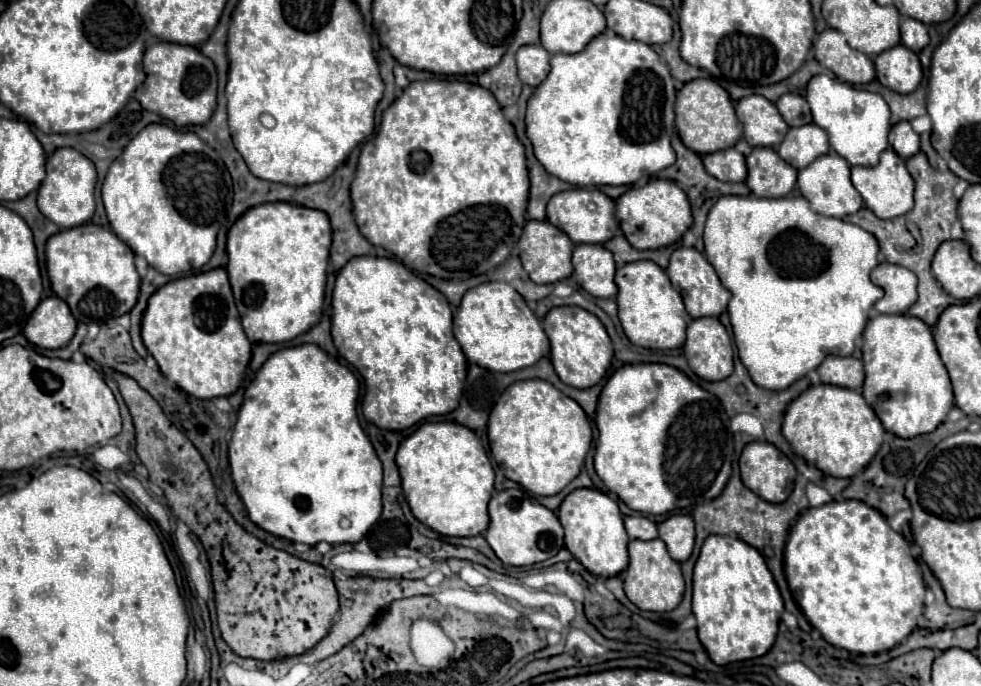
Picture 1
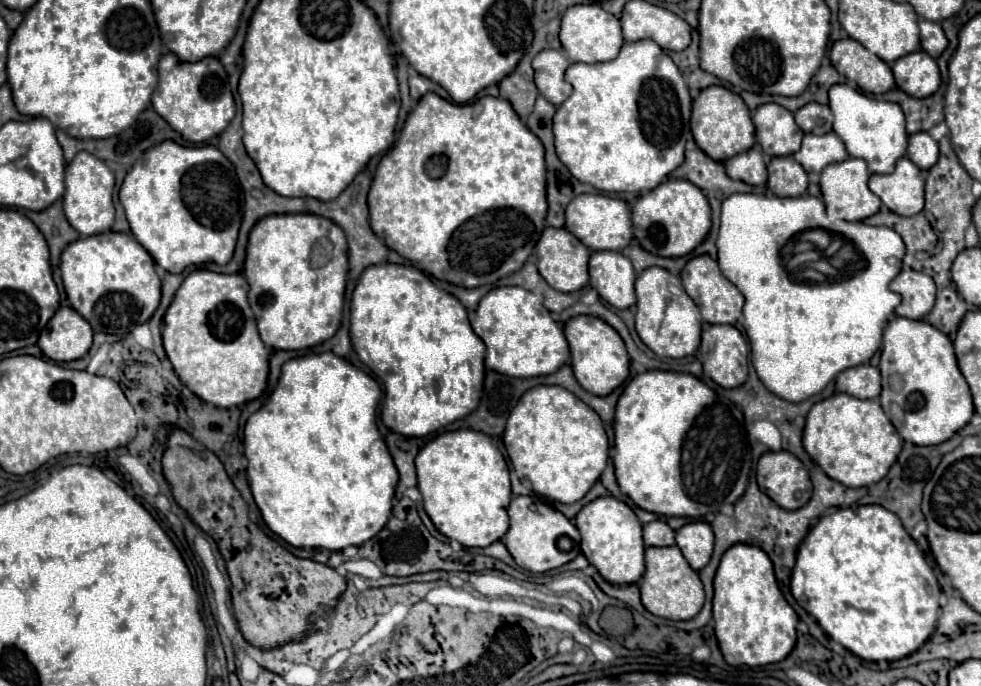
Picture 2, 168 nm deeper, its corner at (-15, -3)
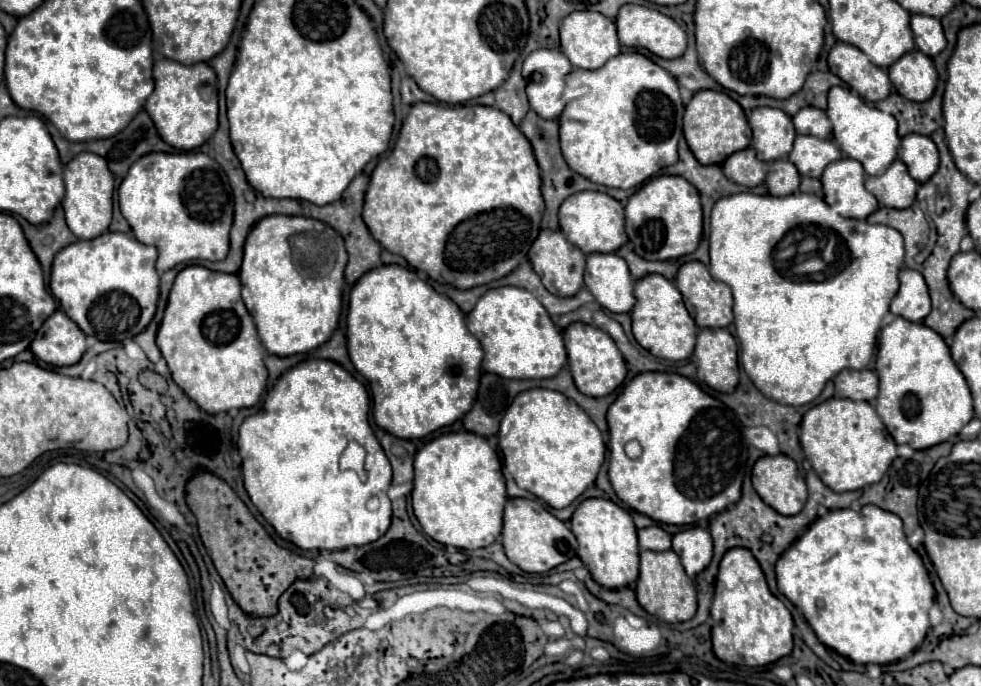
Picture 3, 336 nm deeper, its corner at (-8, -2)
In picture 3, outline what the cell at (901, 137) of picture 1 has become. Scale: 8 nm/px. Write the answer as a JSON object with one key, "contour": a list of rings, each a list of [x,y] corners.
{"contour":[[[917,133],[903,137],[899,159],[905,161],[909,175],[919,183],[925,183],[937,171],[939,165],[939,153],[931,137],[921,137]]]}

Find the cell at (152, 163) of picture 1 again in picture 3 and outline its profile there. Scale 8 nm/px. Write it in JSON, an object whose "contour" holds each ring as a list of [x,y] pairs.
{"contour":[[[147,153],[139,157],[127,177],[119,185],[121,215],[131,225],[131,232],[143,245],[151,245],[159,251],[157,271],[169,271],[183,261],[223,261],[229,253],[229,229],[233,225],[233,193],[221,165],[201,153]]]}

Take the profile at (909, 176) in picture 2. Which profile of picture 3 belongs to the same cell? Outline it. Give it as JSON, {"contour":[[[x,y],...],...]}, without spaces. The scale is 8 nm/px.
{"contour":[[[895,159],[883,175],[865,179],[865,189],[877,197],[879,205],[893,209],[907,209],[915,201],[917,187],[919,183],[907,173],[905,163],[899,159]]]}

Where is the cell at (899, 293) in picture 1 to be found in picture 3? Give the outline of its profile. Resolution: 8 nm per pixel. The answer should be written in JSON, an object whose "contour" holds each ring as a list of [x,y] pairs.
{"contour":[[[901,269],[899,283],[901,287],[895,299],[891,301],[891,313],[907,321],[921,323],[931,311],[931,299],[929,299],[925,279],[921,277],[921,273],[913,269]]]}

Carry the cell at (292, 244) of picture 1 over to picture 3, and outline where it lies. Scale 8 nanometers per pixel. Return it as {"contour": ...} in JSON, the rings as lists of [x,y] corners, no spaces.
{"contour":[[[269,215],[257,221],[245,241],[243,265],[239,269],[239,281],[243,285],[243,303],[259,331],[259,339],[265,349],[273,355],[295,355],[307,353],[323,345],[337,327],[341,311],[341,291],[343,291],[343,269],[347,263],[347,253],[337,239],[337,259],[327,277],[303,279],[293,269],[289,237],[295,233],[311,231],[315,219],[291,217],[291,215]]]}

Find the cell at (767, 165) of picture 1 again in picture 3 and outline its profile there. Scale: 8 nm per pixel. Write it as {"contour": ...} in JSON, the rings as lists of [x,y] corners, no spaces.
{"contour":[[[777,159],[769,163],[765,185],[771,195],[789,195],[799,189],[799,181],[801,181],[801,175],[797,173],[791,161]]]}

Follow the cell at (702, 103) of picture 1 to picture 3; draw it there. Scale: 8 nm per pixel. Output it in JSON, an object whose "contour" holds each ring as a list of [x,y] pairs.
{"contour":[[[711,89],[695,93],[689,101],[683,117],[683,133],[701,165],[721,165],[725,157],[745,149],[751,141],[751,129],[741,105],[727,93]]]}

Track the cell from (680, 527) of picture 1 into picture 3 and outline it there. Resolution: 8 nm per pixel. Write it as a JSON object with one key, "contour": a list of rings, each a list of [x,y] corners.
{"contour":[[[689,527],[675,533],[671,549],[681,557],[685,571],[693,579],[709,565],[713,557],[713,543],[709,531],[703,527]]]}

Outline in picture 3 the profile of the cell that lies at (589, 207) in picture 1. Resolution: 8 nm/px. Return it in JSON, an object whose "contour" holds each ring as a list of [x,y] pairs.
{"contour":[[[601,191],[573,193],[561,203],[559,229],[577,245],[583,253],[613,253],[627,243],[625,237],[624,206],[617,199]]]}

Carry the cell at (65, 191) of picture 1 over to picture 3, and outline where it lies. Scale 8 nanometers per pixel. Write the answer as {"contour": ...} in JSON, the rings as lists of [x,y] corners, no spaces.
{"contour":[[[79,153],[65,165],[65,221],[75,237],[93,239],[107,231],[113,211],[113,175],[103,157],[95,153]]]}

